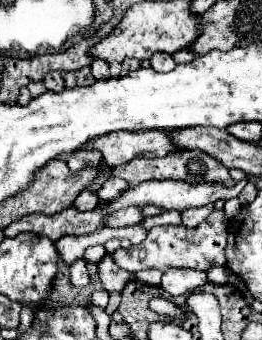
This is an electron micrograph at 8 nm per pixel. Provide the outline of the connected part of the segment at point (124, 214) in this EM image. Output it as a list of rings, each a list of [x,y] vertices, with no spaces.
[[[123,208],[123,210],[119,210],[119,212],[115,212],[115,214],[111,214],[111,218],[107,218],[107,226],[111,226],[111,228],[121,228],[121,226],[135,226],[135,224],[139,224],[139,222],[143,222],[145,220],[145,216],[143,216],[143,212],[139,210],[139,208]]]

